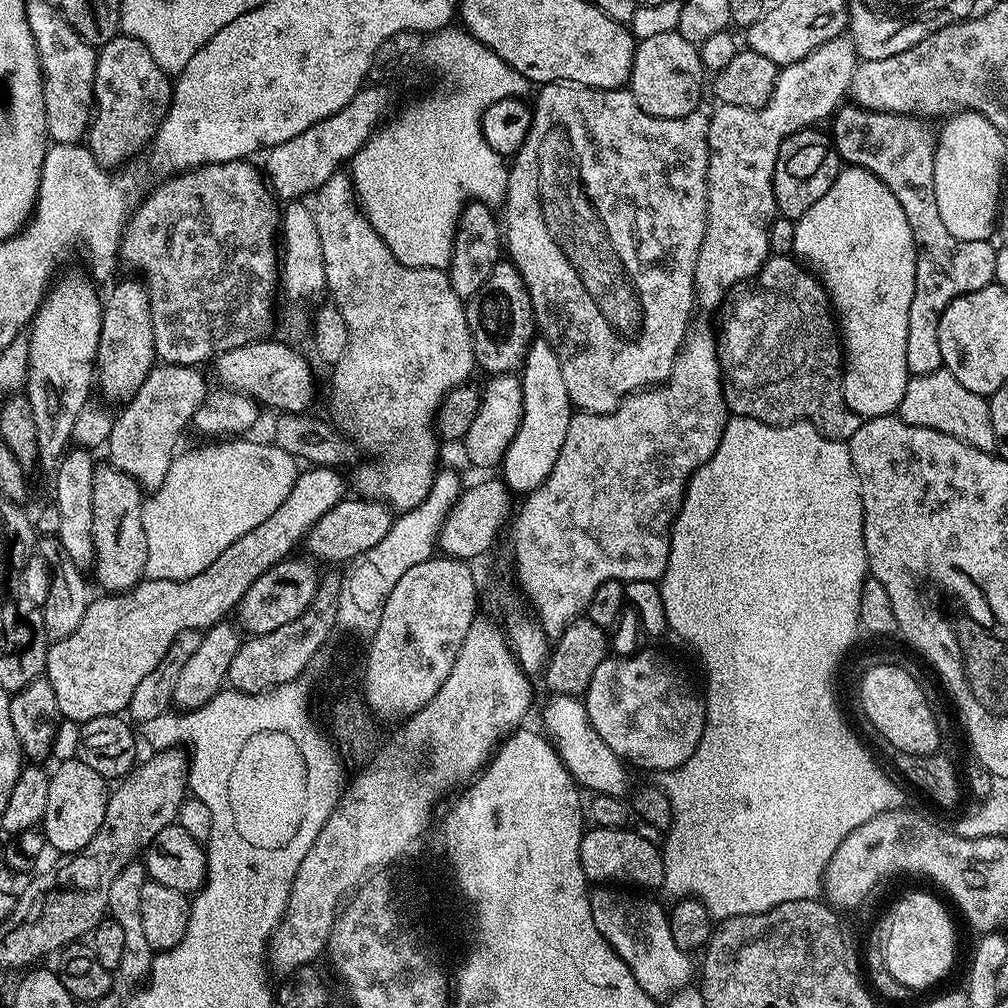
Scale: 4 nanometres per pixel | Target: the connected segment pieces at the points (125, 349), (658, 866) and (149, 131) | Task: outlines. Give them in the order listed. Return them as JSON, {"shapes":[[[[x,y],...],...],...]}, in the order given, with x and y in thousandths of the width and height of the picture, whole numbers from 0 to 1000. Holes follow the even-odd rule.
{"shapes":[[[[116,277],[110,283],[112,286],[107,295],[104,293],[101,298],[101,323],[93,365],[97,370],[97,389],[99,385],[104,398],[128,398],[157,357],[153,347],[153,319],[149,315],[147,286],[142,277],[131,277],[135,278]]],[[[590,819],[580,824],[578,831],[575,832],[575,854],[577,863],[584,874],[614,875],[616,878],[630,879],[635,883],[654,882],[658,878],[659,851],[656,842],[652,838],[650,841],[641,830],[627,824]],[[611,873],[616,873],[616,875]],[[627,877],[632,877],[632,879]]],[[[117,34],[109,42],[98,45],[91,82],[93,106],[85,132],[85,146],[91,152],[92,157],[98,161],[100,167],[111,169],[128,162],[138,152],[135,150],[139,146],[142,148],[150,140],[155,134],[157,125],[163,120],[168,103],[171,102],[172,86],[168,72],[159,68],[157,62],[149,58],[149,50],[145,50],[145,46],[141,46],[141,42],[137,42],[132,36]]]]}

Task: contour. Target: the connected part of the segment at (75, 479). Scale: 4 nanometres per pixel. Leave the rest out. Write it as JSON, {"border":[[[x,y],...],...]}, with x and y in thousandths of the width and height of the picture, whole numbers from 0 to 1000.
{"border":[[[72,443],[63,449],[59,460],[54,465],[56,471],[56,495],[54,501],[59,509],[59,523],[55,535],[60,537],[60,545],[73,558],[80,565],[87,565],[93,560],[93,470],[96,461],[91,460],[92,449],[80,443]]]}

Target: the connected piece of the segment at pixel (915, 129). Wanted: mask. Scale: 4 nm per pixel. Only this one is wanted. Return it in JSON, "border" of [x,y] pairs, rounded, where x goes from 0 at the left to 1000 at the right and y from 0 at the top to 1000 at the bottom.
{"border":[[[834,106],[824,116],[825,143],[838,164],[863,169],[863,173],[879,181],[883,192],[899,208],[899,220],[903,220],[909,245],[907,296],[903,296],[903,316],[899,319],[899,363],[905,373],[930,369],[937,364],[935,343],[931,343],[931,319],[946,296],[974,288],[987,279],[990,246],[979,238],[951,238],[938,228],[925,188],[931,135],[920,118],[844,106]]]}

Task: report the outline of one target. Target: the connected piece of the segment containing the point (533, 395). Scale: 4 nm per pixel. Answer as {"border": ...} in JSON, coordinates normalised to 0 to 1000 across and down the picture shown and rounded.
{"border":[[[539,335],[529,336],[525,341],[520,364],[515,366],[514,372],[518,383],[518,419],[514,423],[514,431],[510,431],[510,438],[506,438],[500,451],[498,475],[504,481],[505,489],[523,490],[539,478],[546,466],[550,466],[558,438],[562,438],[562,427],[565,427],[569,406],[565,391],[562,391],[562,378],[558,376],[558,363],[554,363],[554,351],[550,351]]]}

